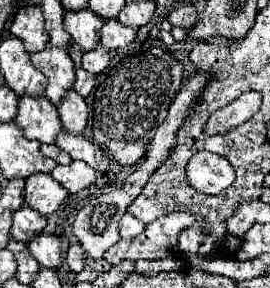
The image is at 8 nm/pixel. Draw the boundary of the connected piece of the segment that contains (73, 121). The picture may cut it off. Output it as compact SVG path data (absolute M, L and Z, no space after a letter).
M69 90L65 94L65 98L61 100L61 104L57 106L63 128L69 134L83 134L85 126L87 126L87 118L89 118L89 108L85 104L85 100L75 92Z

